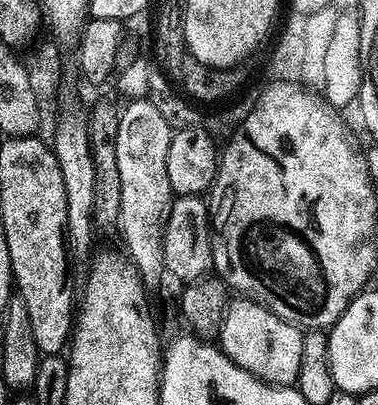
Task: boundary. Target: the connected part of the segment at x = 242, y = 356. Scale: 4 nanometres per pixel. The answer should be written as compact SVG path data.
M244 299L230 300L228 309L225 310L225 318L221 324L219 334L219 348L226 353L243 371L255 375L267 385L296 386L299 375L299 363L303 363L303 333L296 325L279 319L267 307L263 307L254 301Z

